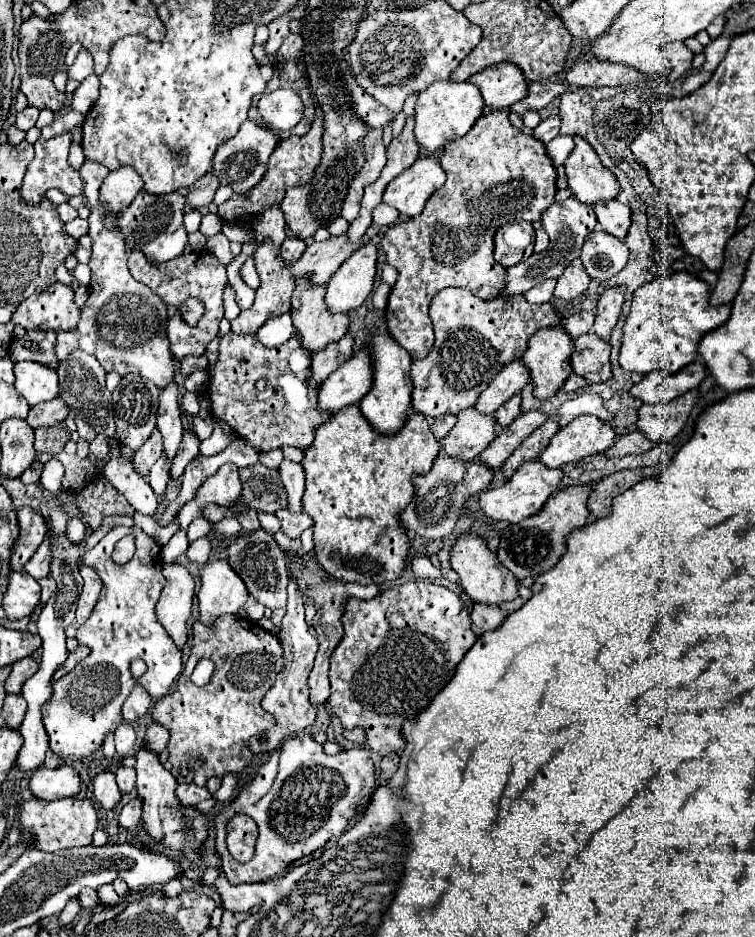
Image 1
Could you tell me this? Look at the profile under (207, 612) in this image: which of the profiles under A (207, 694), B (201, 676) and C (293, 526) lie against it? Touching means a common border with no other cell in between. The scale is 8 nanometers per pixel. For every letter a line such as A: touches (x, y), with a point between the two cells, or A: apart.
A: touches (216, 618)
B: apart
C: apart

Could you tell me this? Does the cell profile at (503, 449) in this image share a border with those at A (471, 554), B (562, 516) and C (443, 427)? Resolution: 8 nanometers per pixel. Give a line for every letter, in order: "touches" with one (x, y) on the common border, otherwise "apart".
A: apart
B: apart
C: apart

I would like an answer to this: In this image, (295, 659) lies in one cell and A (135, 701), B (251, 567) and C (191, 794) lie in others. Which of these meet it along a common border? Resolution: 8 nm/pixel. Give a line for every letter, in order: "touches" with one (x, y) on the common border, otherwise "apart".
A: apart
B: touches (286, 590)
C: apart

